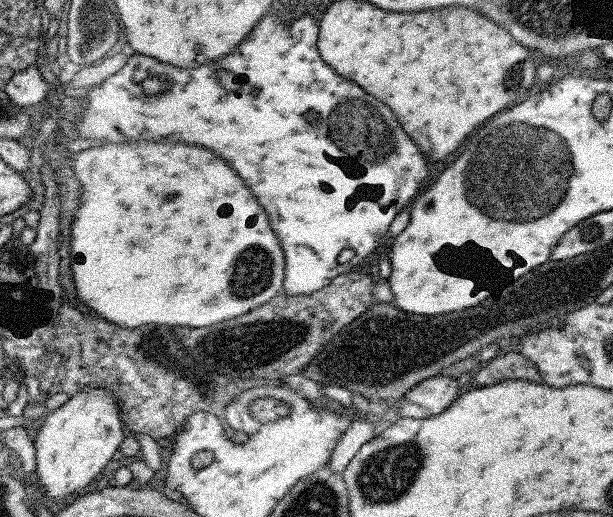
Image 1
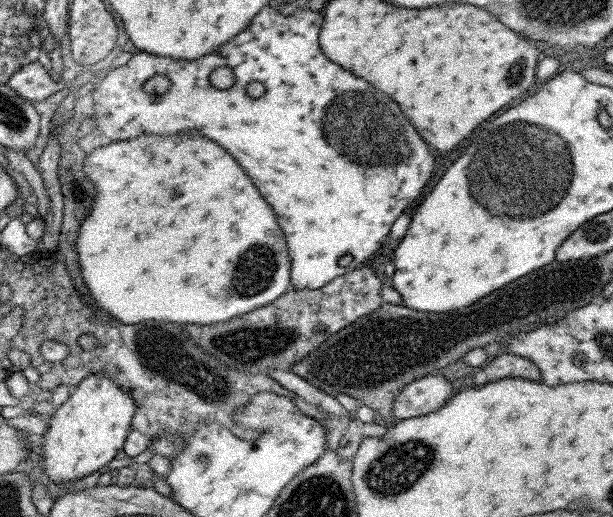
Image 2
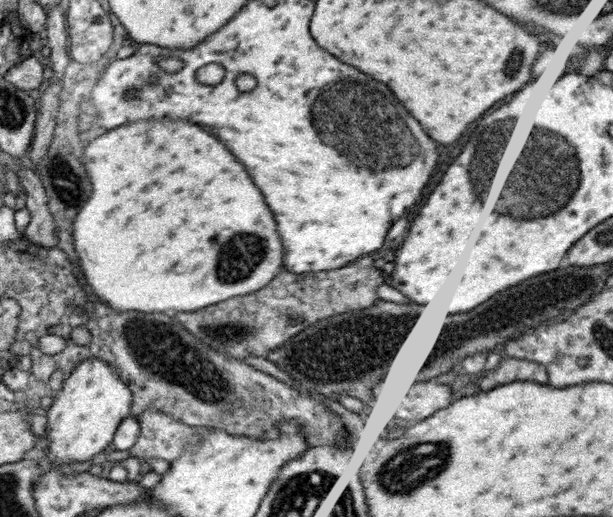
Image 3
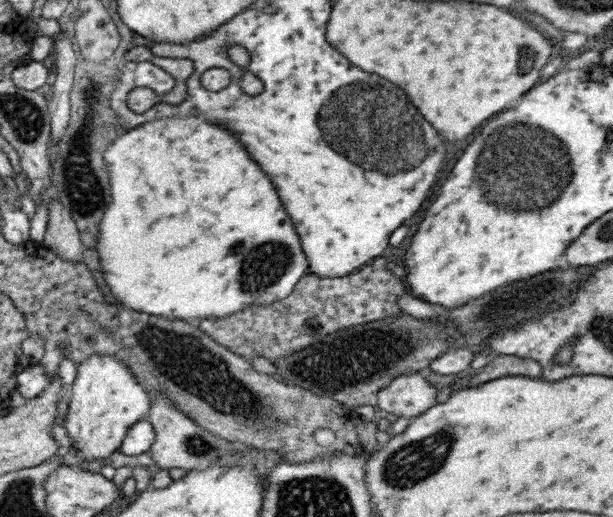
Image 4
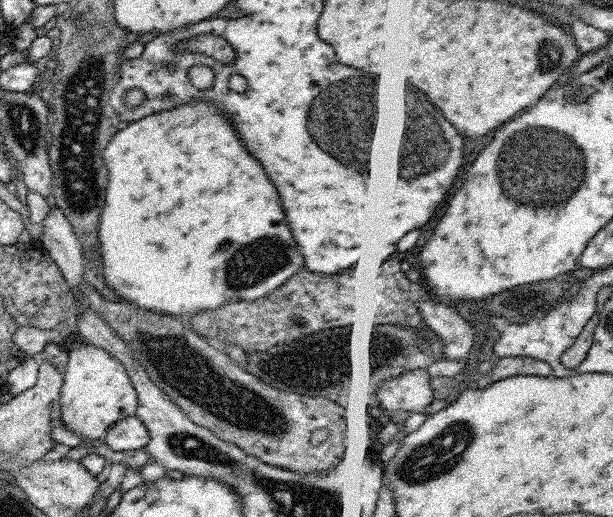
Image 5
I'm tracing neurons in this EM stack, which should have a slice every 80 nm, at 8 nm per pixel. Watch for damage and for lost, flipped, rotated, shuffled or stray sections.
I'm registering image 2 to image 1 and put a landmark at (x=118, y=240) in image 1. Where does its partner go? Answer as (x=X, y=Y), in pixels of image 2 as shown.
(x=118, y=240)

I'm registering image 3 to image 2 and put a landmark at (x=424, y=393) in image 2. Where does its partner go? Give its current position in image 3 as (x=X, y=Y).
(x=432, y=398)

